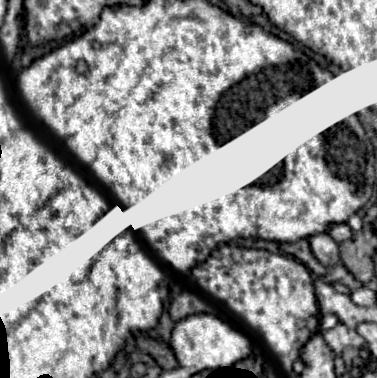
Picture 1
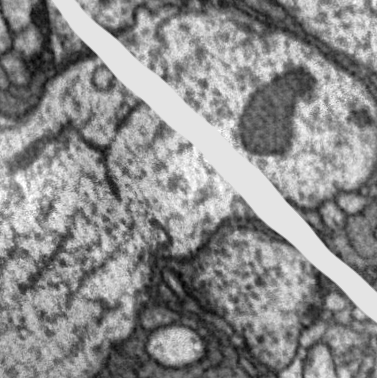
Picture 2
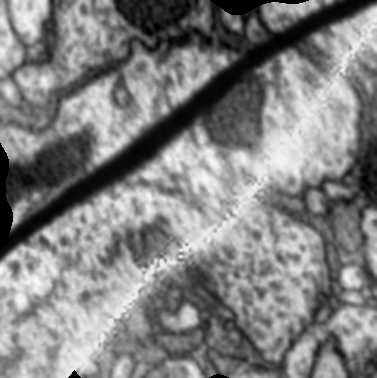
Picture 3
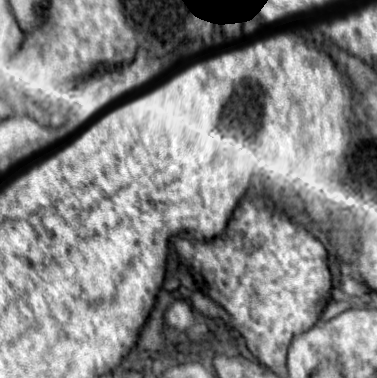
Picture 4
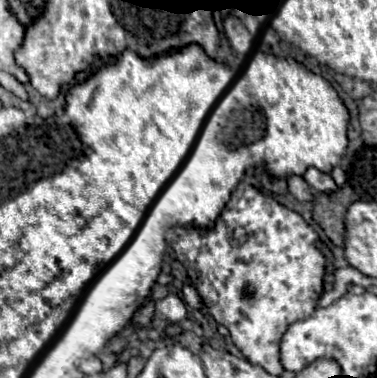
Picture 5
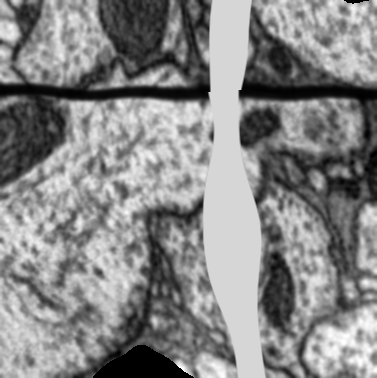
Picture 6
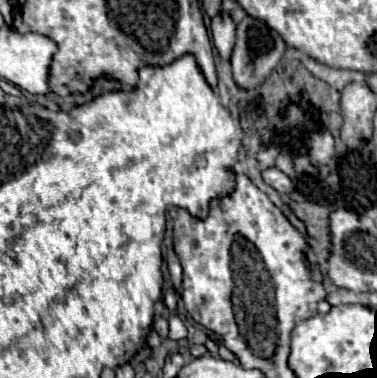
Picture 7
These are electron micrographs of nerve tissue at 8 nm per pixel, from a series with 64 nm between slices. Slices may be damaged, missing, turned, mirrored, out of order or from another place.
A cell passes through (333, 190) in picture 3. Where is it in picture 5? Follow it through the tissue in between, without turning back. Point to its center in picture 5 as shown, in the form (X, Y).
(322, 182)

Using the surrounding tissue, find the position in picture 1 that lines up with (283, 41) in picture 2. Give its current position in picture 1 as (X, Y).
(258, 43)

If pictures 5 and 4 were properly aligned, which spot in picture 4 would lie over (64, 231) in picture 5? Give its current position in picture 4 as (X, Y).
(53, 194)

